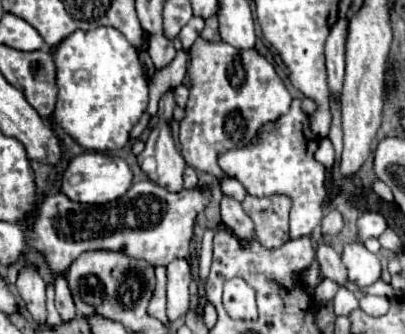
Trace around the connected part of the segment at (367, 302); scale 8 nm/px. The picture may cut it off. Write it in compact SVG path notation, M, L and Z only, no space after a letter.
M366 293L366 295L360 299L360 309L366 311L368 315L374 315L374 317L384 315L384 313L388 311L388 299L384 299L384 297L374 297L374 295L368 295L368 293Z

